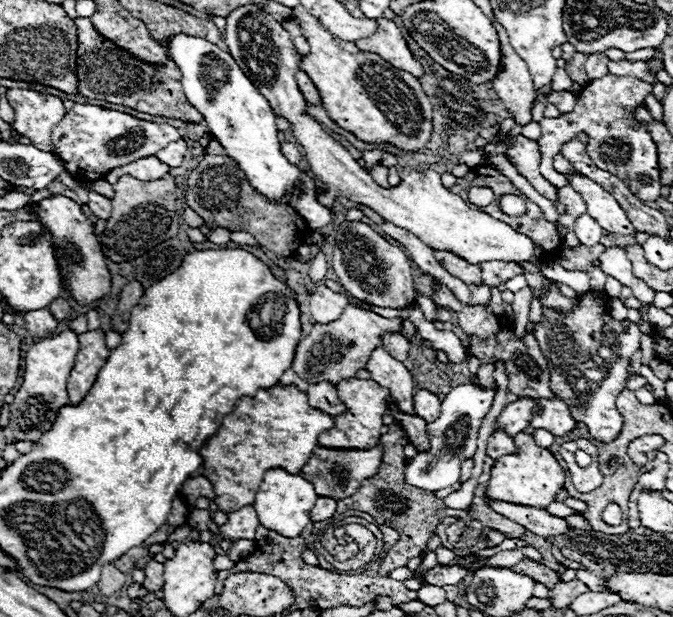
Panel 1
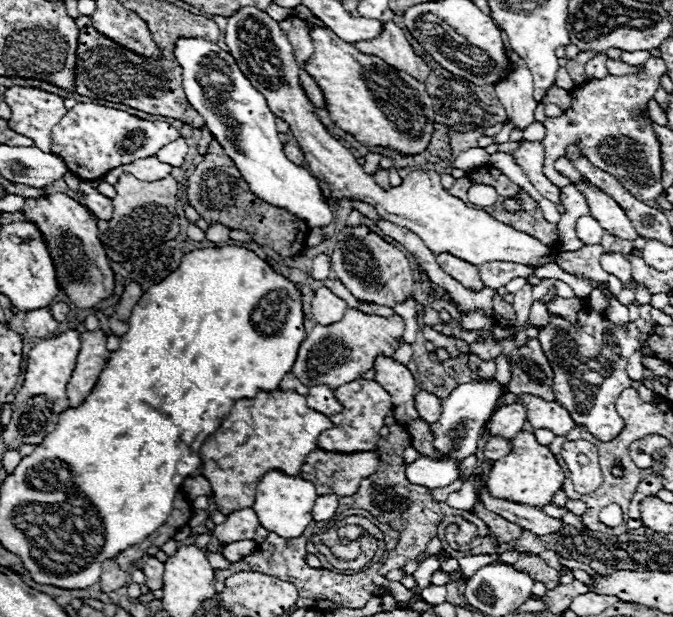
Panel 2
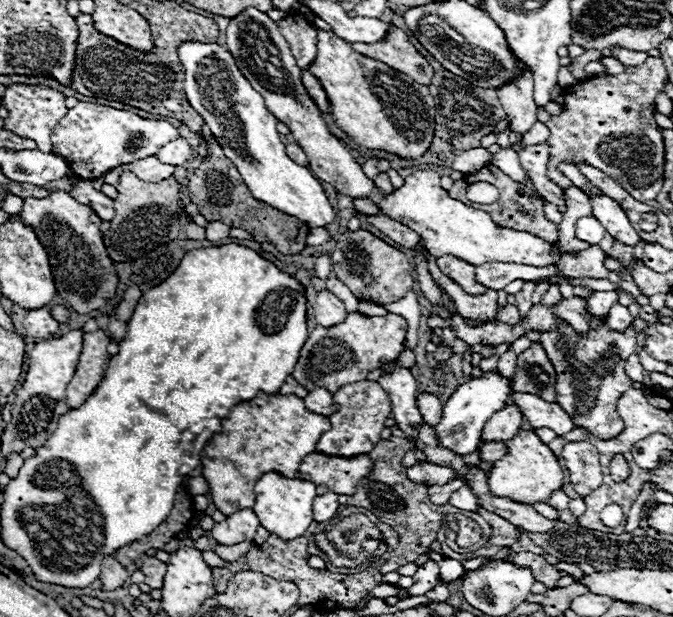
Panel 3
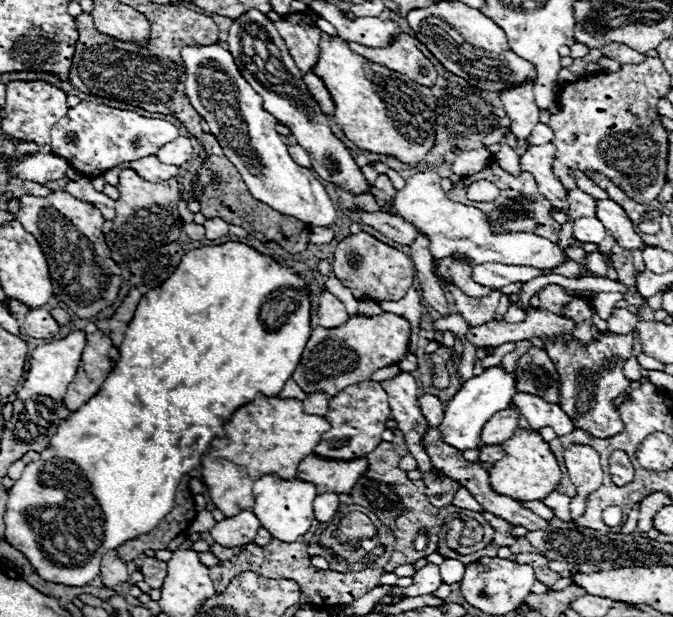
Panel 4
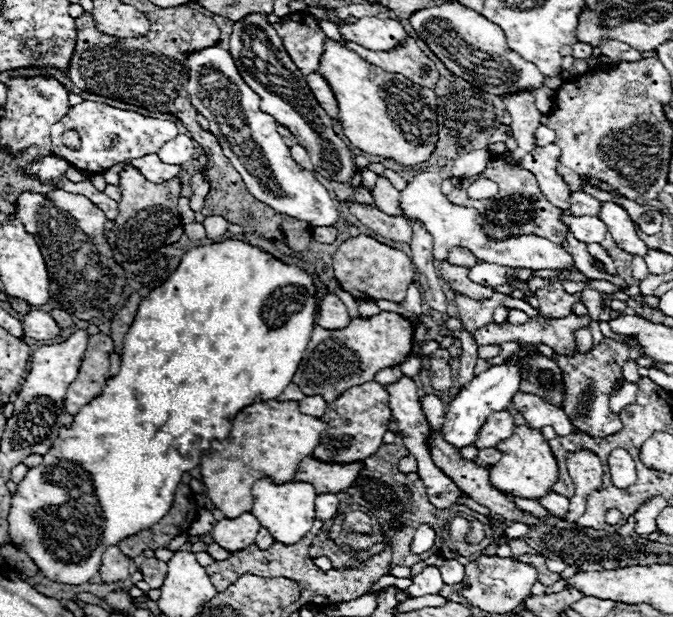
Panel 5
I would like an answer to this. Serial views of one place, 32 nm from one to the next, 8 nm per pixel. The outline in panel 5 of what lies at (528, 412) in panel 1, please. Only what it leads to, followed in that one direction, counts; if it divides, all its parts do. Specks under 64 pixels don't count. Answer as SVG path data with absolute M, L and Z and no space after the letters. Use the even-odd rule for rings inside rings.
M498 412L498 414L492 414L484 424L482 428L478 430L478 436L476 436L476 448L492 448L496 446L500 440L504 438L510 438L512 434L512 428L514 428L514 418L510 416L510 412Z

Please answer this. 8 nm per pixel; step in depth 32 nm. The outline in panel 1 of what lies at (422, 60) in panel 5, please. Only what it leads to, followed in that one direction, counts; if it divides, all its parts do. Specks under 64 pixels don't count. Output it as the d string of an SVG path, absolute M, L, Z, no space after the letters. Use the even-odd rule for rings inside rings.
M378 20L378 32L370 38L362 38L356 42L356 46L362 52L378 54L380 58L386 58L388 64L396 66L398 70L406 70L414 78L424 76L424 66L412 56L400 28L392 20Z

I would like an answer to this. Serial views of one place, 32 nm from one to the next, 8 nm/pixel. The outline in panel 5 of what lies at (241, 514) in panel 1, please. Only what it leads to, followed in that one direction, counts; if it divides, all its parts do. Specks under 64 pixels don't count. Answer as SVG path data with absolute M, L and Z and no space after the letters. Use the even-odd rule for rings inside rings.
M246 512L234 520L228 520L228 518L218 520L210 534L214 542L220 544L224 550L242 552L256 542L260 528L262 528L260 522L250 512Z

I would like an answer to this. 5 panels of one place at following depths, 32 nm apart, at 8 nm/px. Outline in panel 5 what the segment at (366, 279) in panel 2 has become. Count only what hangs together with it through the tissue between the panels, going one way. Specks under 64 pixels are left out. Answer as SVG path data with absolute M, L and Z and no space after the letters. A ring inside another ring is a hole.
M364 234L348 238L338 246L338 252L334 254L334 276L340 282L340 286L354 298L378 298L402 302L406 298L410 282L414 280L414 272L416 266L412 264L410 256L406 256L402 250L380 244L378 240Z

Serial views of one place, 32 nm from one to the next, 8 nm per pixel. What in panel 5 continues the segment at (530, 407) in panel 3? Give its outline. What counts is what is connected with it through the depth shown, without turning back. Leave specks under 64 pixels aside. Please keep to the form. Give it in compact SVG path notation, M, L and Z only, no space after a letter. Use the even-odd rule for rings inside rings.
M518 392L514 394L512 404L532 428L540 430L542 426L552 426L558 436L568 436L574 432L574 426L562 408L552 406L534 394Z

